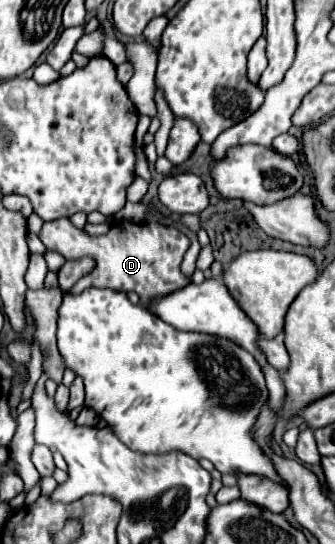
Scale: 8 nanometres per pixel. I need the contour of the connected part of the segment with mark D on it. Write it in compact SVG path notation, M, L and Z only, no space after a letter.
M58 218L52 222L44 222L38 236L46 248L60 252L66 260L84 256L92 256L96 260L96 268L88 276L80 278L68 290L70 294L80 294L82 290L92 286L120 292L136 292L140 296L140 304L146 308L146 300L150 300L150 296L174 292L174 288L182 288L190 282L190 278L182 276L180 272L180 262L184 252L190 248L190 238L178 228L154 222L118 222L118 232L116 226L112 226L108 234L90 236L86 230L76 228L70 218Z

